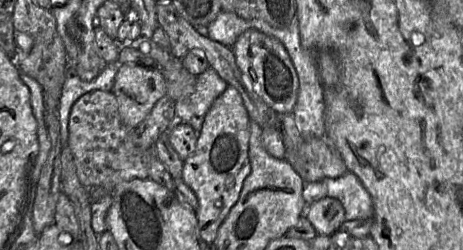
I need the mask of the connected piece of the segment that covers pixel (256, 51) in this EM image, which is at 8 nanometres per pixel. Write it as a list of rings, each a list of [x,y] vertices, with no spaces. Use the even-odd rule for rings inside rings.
[[[257,30],[242,33],[232,46],[235,62],[252,90],[276,113],[291,113],[297,101],[299,81],[283,44]]]

